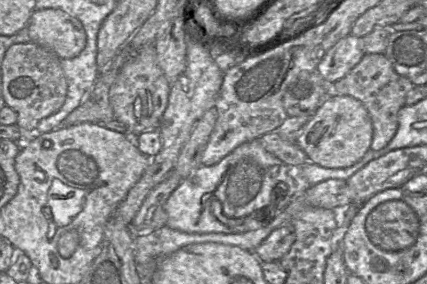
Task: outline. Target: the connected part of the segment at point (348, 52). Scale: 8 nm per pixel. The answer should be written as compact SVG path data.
M349 34L326 52L316 70L327 84L333 84L348 74L364 55L362 37Z

